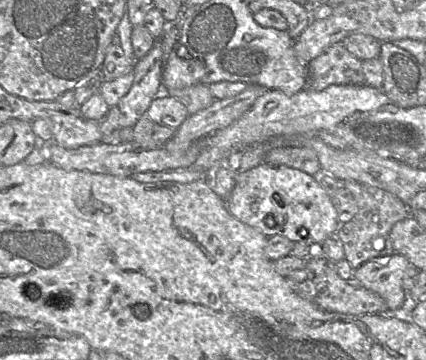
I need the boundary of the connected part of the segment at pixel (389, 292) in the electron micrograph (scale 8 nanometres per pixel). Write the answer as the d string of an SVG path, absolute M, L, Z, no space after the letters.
M399 253L372 258L354 270L353 277L386 302L389 313L407 317L402 280L410 262Z

